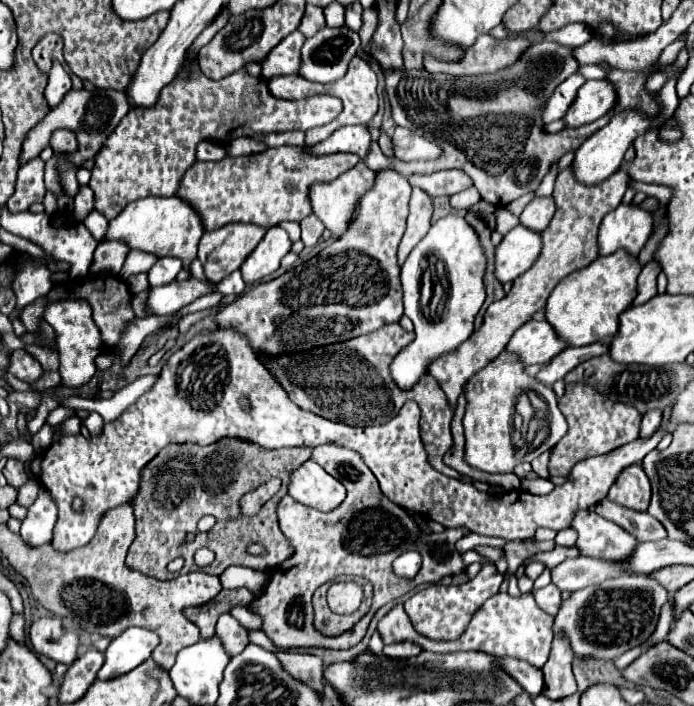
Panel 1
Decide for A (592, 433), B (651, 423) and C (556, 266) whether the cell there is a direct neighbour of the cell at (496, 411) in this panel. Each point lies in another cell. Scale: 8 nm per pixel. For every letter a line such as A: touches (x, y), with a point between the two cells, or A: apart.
A: touches (564, 419)
B: apart
C: touches (483, 367)

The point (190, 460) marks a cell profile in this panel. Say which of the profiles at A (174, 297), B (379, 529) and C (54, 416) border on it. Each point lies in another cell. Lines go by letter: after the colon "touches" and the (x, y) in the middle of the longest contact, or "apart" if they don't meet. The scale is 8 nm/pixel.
A: apart
B: touches (282, 533)
C: apart

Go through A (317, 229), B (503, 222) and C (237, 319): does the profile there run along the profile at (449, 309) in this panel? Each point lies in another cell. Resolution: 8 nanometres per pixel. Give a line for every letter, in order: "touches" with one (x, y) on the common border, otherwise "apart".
A: apart
B: apart
C: touches (402, 290)

